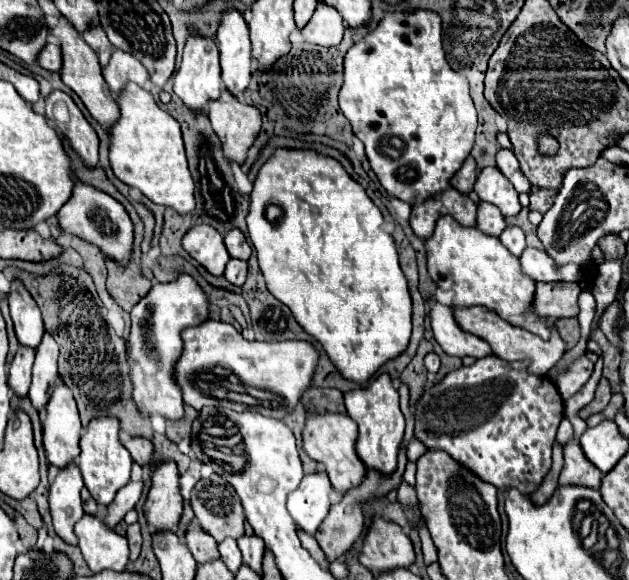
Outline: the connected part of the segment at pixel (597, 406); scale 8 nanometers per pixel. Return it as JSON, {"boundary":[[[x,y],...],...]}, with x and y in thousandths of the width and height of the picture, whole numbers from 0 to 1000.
{"boundary":[[[957,648],[954,659],[951,659],[951,669],[948,669],[948,683],[944,683],[944,690],[941,690],[935,700],[928,700],[928,703],[922,707],[922,721],[928,724],[928,721],[938,717],[938,714],[957,710],[957,707],[963,703],[963,697],[970,693],[970,679],[973,679],[973,672],[970,672],[970,659]]]}

